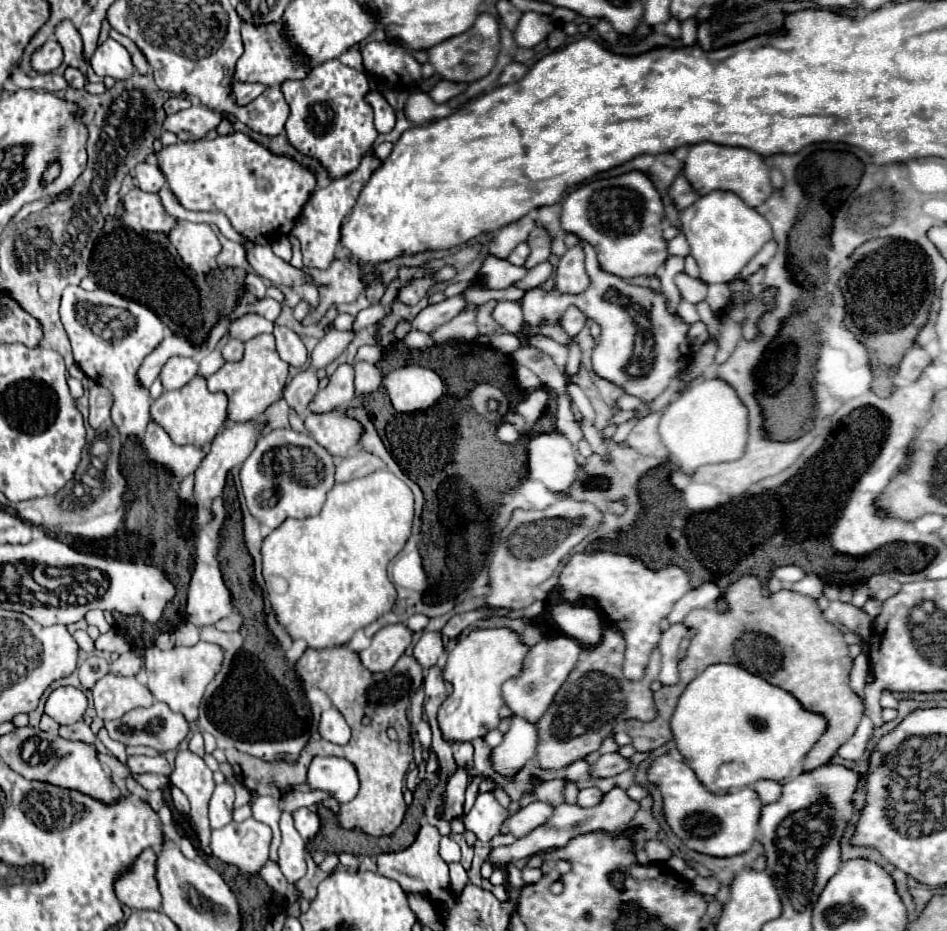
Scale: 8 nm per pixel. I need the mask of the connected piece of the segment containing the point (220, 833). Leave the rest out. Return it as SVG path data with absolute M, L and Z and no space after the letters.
M250 817L242 823L228 823L222 829L214 829L210 847L220 861L234 865L240 873L252 877L258 875L268 861L270 839L270 827Z

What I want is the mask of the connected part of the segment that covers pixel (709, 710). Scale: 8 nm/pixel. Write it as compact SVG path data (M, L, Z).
M718 663L710 665L686 687L672 715L670 729L676 749L684 757L684 763L696 773L698 781L708 791L720 793L732 787L750 787L760 779L770 779L780 785L792 781L800 771L800 763L806 757L806 751L810 751L810 747L814 747L814 743L820 739L822 731L826 731L826 721L820 715L806 711L780 687L758 679L758 675L750 675L738 665Z

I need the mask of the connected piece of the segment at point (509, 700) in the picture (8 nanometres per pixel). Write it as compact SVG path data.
M568 635L542 639L540 643L530 647L520 675L502 685L502 699L510 707L512 715L522 717L528 723L536 723L550 707L558 687L562 687L562 683L566 681L566 675L570 675L570 671L574 669L580 651L582 651L582 645Z

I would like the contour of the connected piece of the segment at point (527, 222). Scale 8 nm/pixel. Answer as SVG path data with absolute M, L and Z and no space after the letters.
M522 217L522 219L514 221L514 223L504 225L498 231L498 235L488 243L488 251L492 255L502 257L502 259L508 257L516 249L516 245L520 245L520 243L524 243L528 239L528 235L530 235L530 231L534 227L536 227L536 223L530 217Z

